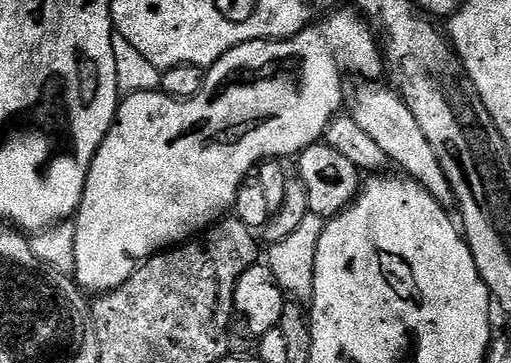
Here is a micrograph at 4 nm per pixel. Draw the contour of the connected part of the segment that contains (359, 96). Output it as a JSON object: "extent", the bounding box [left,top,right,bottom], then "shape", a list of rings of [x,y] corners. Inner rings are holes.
{"extent":[347,82,454,210],"shape":[[[361,82],[357,89],[352,89],[347,100],[348,115],[353,117],[355,122],[359,122],[359,127],[367,134],[367,138],[372,138],[383,152],[387,154],[394,165],[398,164],[400,171],[408,179],[419,182],[433,195],[434,198],[446,210],[454,207],[453,188],[449,185],[447,174],[439,162],[437,152],[427,140],[427,134],[423,132],[423,126],[411,114],[411,110],[405,104],[400,91],[392,87],[384,88],[381,82]]]}

